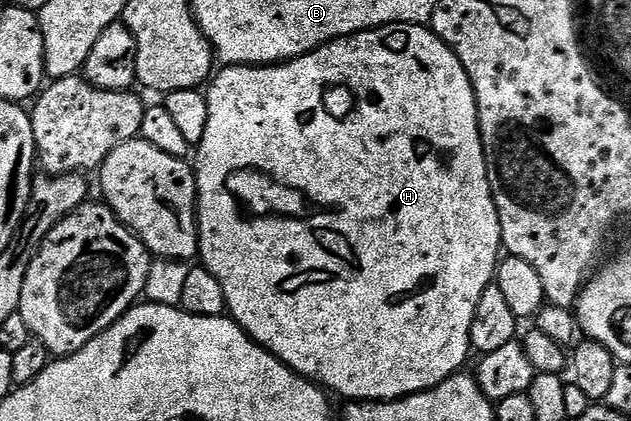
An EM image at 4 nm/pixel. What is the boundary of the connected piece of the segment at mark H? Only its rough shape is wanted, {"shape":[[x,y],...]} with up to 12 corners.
{"shape":[[423,24],[208,81],[197,251],[349,402],[458,375],[503,245]]}

